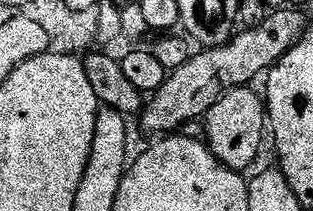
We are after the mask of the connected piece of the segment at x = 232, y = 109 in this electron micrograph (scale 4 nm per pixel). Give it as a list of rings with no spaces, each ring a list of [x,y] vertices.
[[[237,86],[225,90],[223,96],[214,104],[214,108],[210,108],[204,115],[202,125],[204,125],[205,134],[203,137],[212,154],[224,166],[228,166],[232,170],[248,172],[260,154],[264,134],[266,138],[266,127],[269,125],[269,121],[265,99],[261,95],[259,98],[248,86]]]

